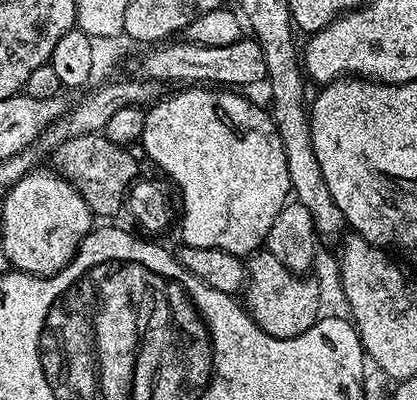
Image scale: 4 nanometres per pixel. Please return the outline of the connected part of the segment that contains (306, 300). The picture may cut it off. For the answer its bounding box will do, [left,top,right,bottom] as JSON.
[242,251,321,339]

